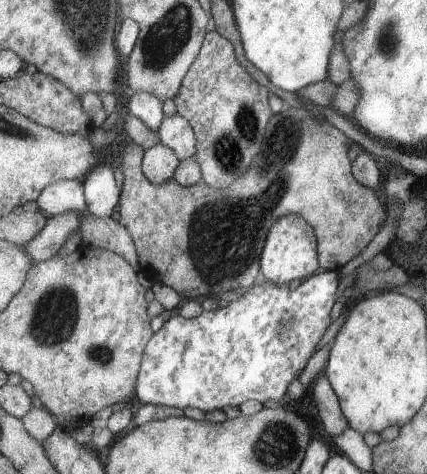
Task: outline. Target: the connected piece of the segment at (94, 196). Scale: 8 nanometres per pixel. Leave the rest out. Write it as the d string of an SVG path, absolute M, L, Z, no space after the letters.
M110 162L98 165L85 180L88 211L97 217L111 217L122 200L122 187Z

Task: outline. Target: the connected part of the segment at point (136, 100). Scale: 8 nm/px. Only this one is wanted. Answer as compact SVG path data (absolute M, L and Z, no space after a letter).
M146 91L132 93L126 111L139 118L150 131L154 132L160 130L161 122L165 118L161 99Z

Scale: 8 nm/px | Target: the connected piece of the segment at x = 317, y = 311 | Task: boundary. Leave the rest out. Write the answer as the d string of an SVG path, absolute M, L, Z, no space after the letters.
M320 272L314 273L312 277L305 279L296 290L290 290L288 286L277 286L272 282L269 282L266 277L261 276L259 280L252 286L252 288L246 290L247 293L241 291L241 298L238 298L237 302L232 302L228 306L220 307L218 310L204 311L202 314L196 316L193 319L185 319L182 315L176 315L170 318L163 326L154 332L154 336L150 337L148 344L146 345L144 352L144 360L141 362L141 376L138 377L137 384L137 404L153 404L162 405L167 407L176 407L177 409L184 409L191 406L192 408L198 408L202 412L212 412L212 410L218 410L218 408L226 408L226 406L240 406L242 402L246 400L256 400L260 404L268 402L268 400L286 400L286 388L288 384L300 376L302 368L306 366L309 361L312 352L316 350L316 344L318 340L324 336L328 324L330 324L330 310L334 306L334 300L336 300L336 294L338 294L338 276L340 272Z

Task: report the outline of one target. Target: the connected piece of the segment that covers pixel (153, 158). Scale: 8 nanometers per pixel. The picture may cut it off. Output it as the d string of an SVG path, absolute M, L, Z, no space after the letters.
M158 143L156 146L145 150L142 168L146 178L152 184L161 185L172 180L181 161L177 157L175 150L172 150L167 145Z

